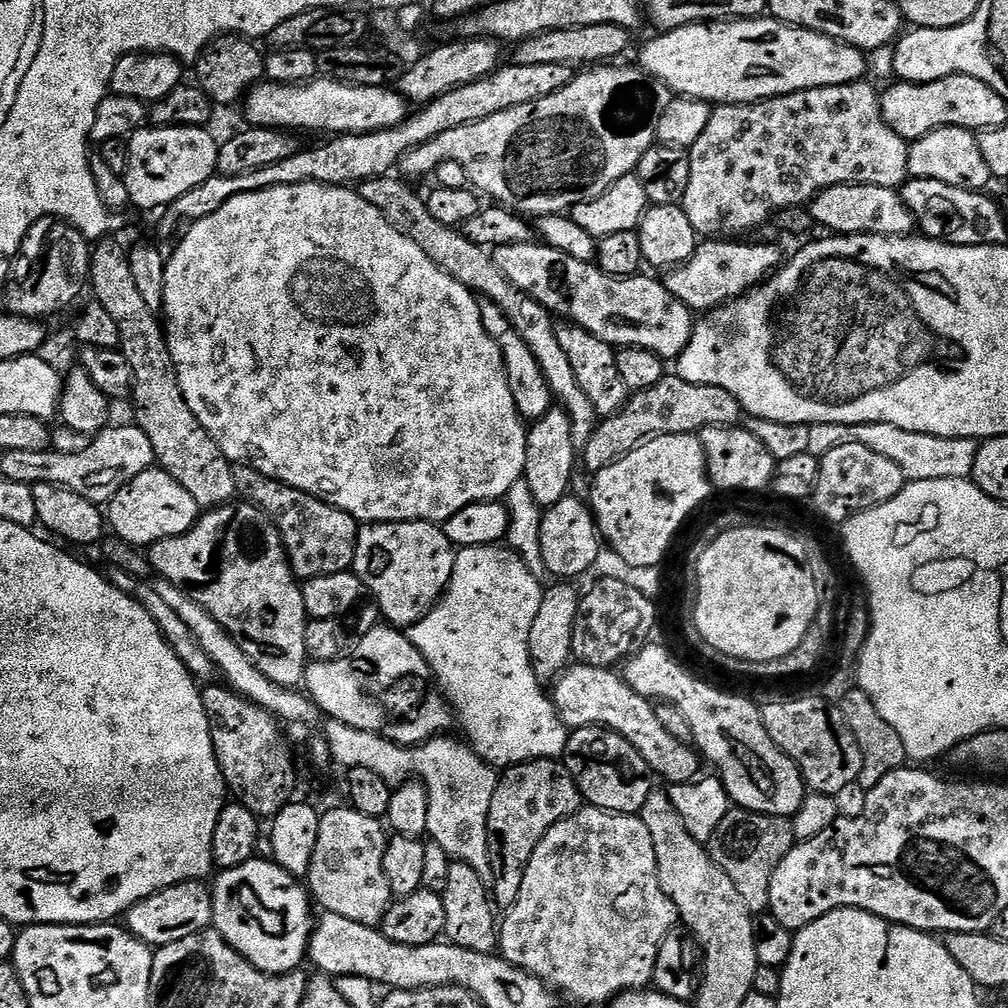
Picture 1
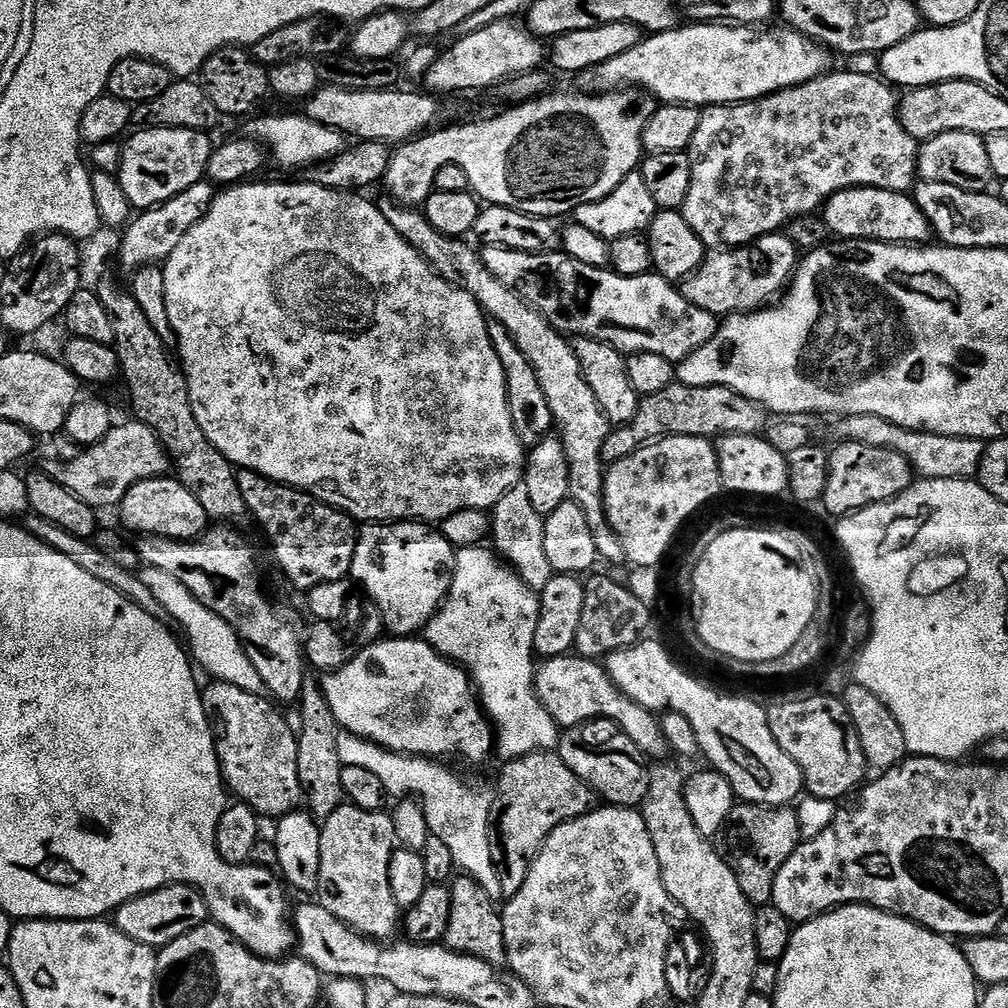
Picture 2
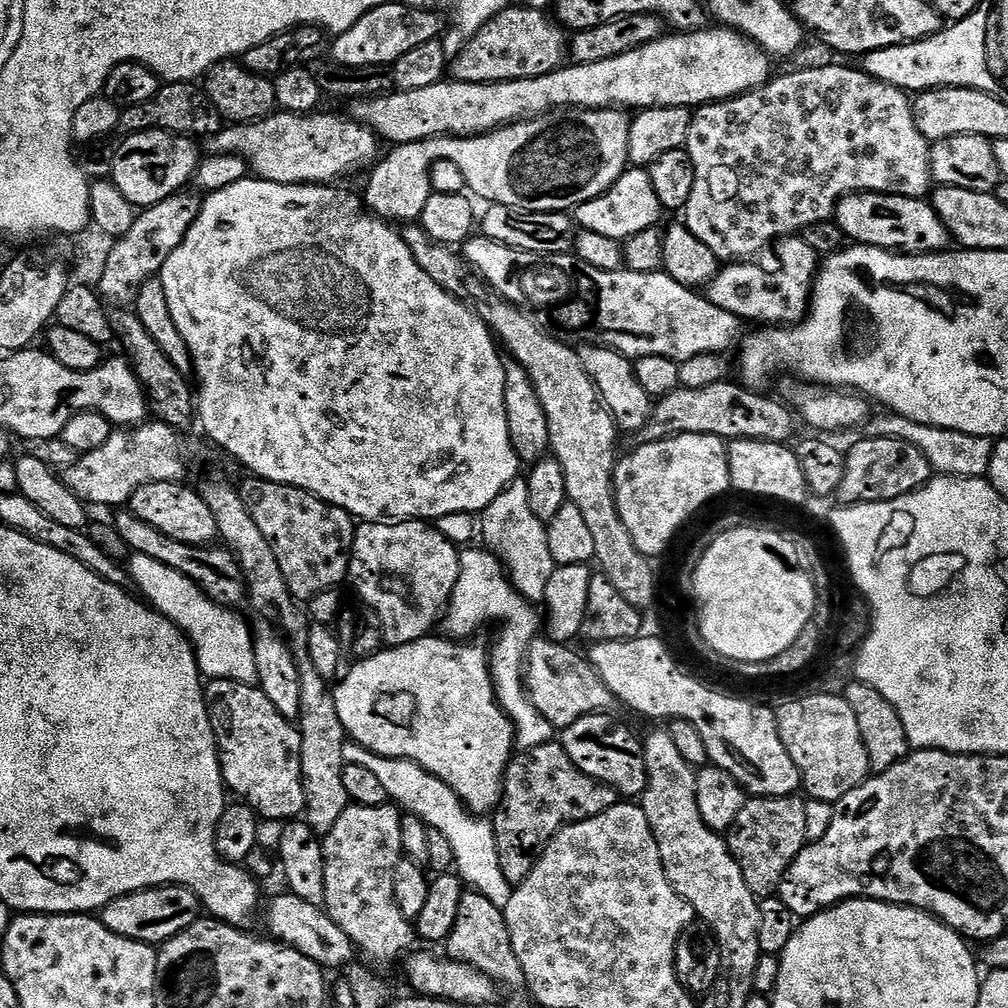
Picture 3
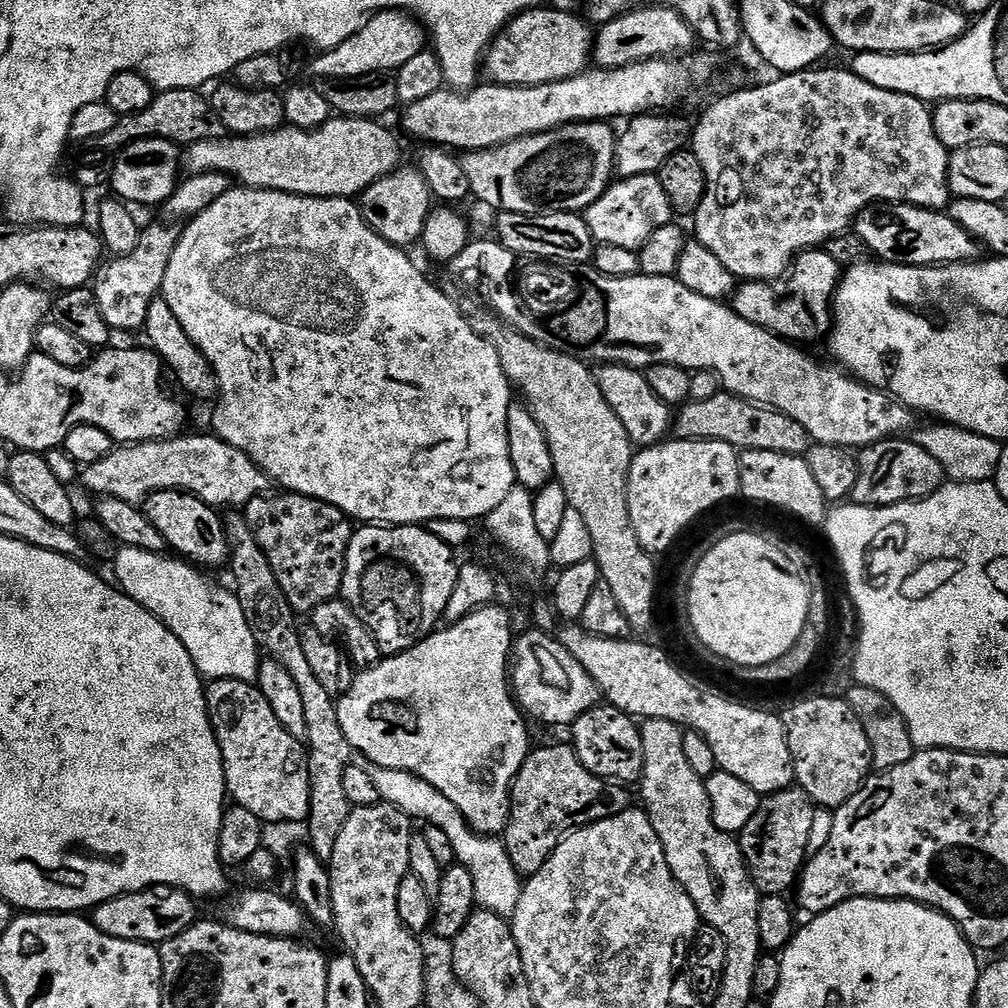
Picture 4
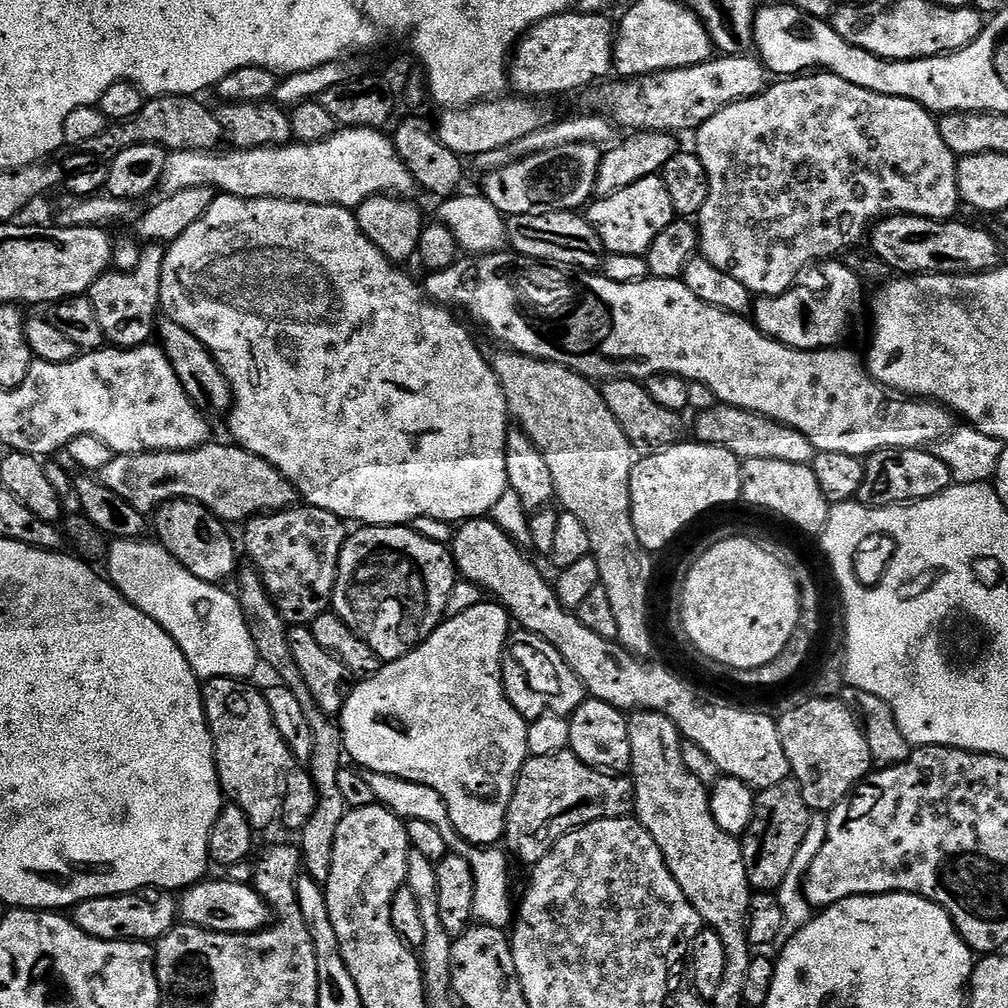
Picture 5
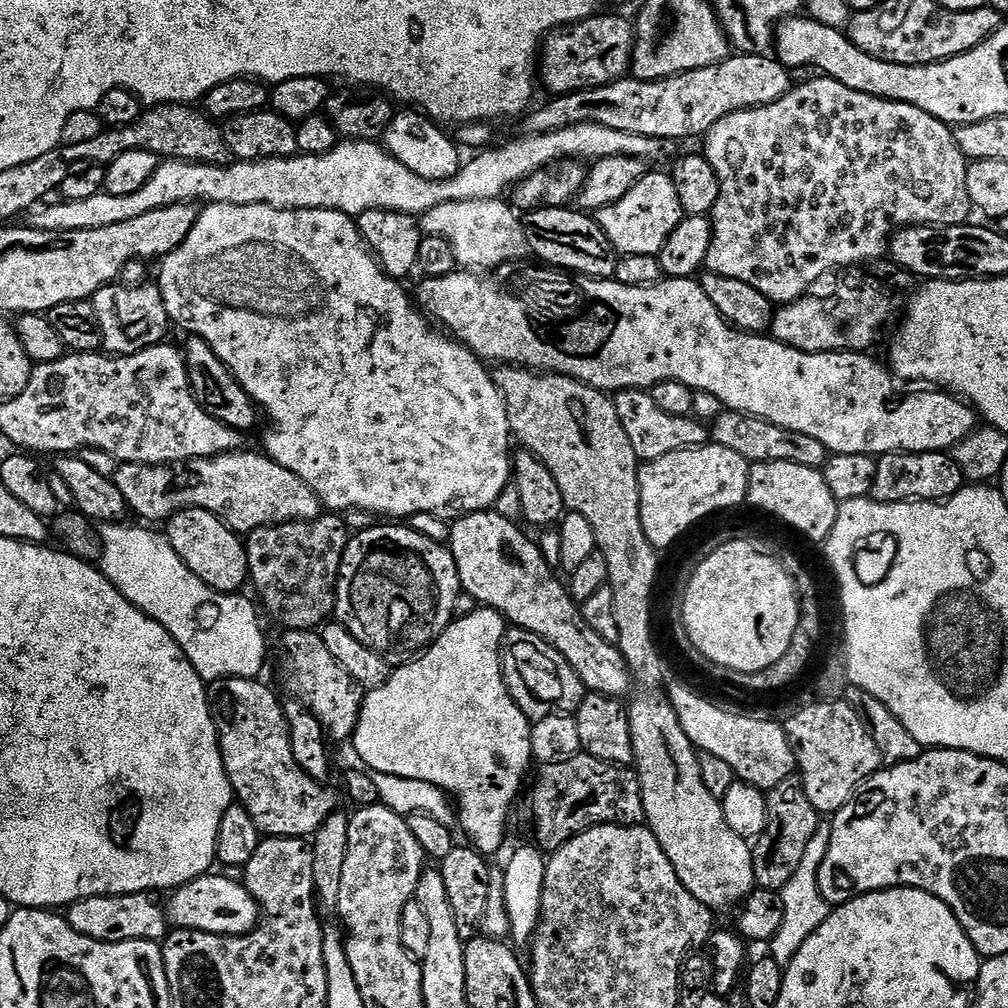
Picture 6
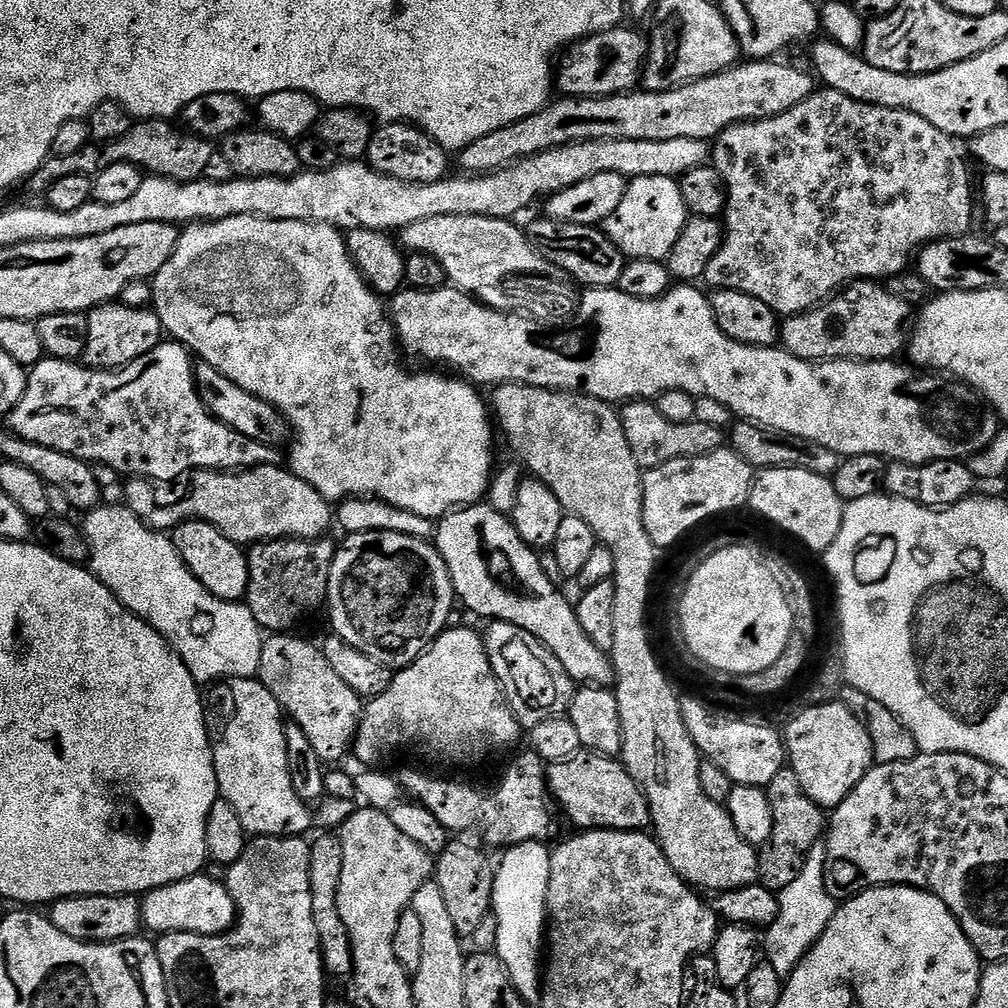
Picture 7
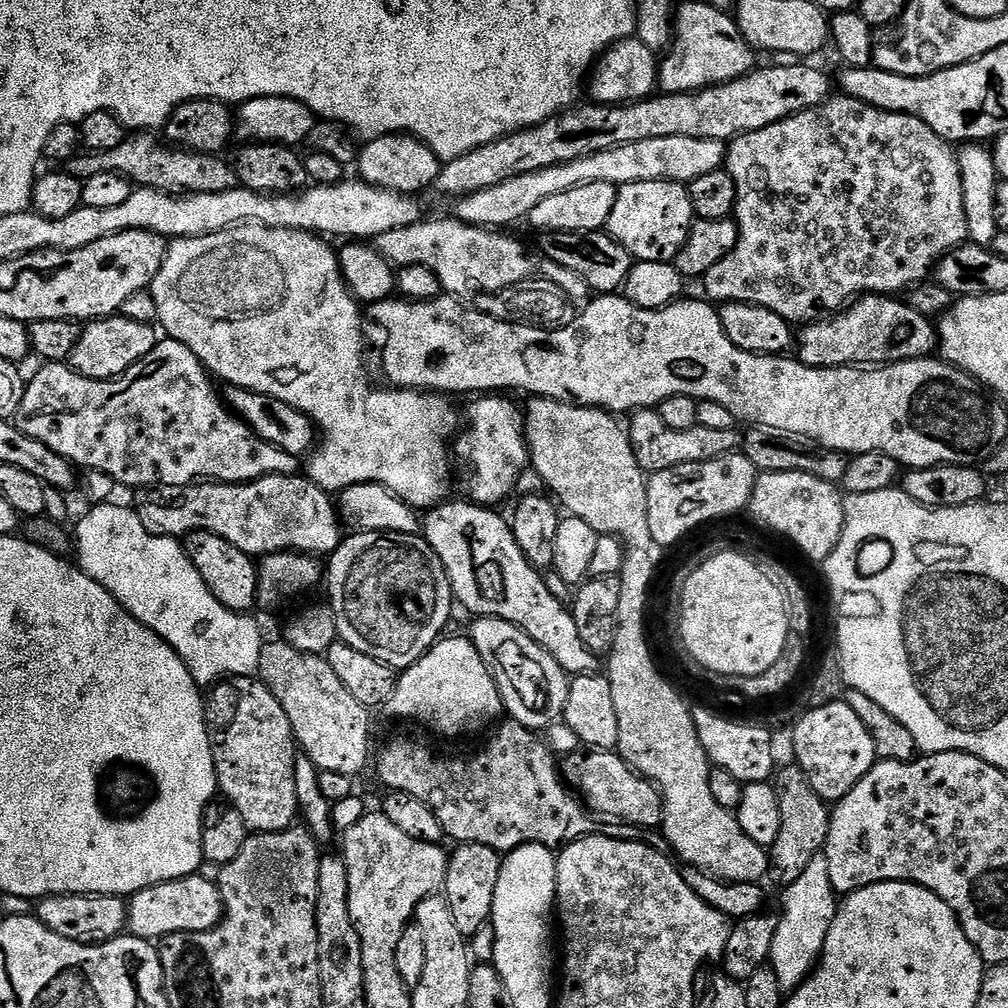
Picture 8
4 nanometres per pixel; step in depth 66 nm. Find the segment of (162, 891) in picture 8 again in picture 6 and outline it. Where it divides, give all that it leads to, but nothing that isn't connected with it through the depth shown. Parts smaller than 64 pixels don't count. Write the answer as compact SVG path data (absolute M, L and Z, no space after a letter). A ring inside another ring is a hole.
M216 875L199 876L197 880L175 889L171 893L172 901L167 901L166 915L176 928L189 928L195 932L209 932L219 936L245 936L262 919L257 897L253 893L251 896L238 881Z

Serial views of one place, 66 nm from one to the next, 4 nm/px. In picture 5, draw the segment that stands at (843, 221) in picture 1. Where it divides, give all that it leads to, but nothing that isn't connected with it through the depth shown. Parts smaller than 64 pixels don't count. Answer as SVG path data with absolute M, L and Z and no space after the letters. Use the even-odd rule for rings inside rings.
M897 214L875 221L870 232L871 251L882 257L900 274L951 272L953 276L992 272L1001 267L1004 252L984 228L959 224L959 219L931 220L925 216Z

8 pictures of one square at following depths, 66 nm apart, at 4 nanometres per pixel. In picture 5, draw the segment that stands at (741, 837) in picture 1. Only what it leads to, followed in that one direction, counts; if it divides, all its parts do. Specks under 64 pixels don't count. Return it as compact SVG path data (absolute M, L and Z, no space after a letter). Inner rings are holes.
M794 778L778 782L774 786L763 789L756 798L756 817L752 819L752 825L742 837L744 861L748 867L748 881L753 889L760 892L772 892L779 890L782 882L786 882L786 874L790 874L790 866L794 866L794 857L806 838L806 830L810 830L810 822L814 813L806 806L802 798L802 786Z

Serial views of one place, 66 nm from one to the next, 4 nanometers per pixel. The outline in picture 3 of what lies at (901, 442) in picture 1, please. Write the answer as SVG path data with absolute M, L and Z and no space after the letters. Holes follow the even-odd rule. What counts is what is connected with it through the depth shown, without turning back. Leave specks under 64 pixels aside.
M895 414L883 415L873 415L867 421L866 429L868 428L867 435L869 437L881 436L891 440L910 442L910 446L918 446L918 450L922 450L922 454L926 454L926 462L930 462L933 473L941 476L958 476L961 480L987 477L994 451L993 441L989 437L962 434L958 430L942 430Z

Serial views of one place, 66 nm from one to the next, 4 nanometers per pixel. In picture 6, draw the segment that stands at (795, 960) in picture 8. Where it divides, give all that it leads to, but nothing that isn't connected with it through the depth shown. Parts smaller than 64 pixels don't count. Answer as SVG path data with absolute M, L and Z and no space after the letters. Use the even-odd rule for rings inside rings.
M821 822L818 830L814 830L814 838L810 838L810 843L806 846L806 855L803 856L798 870L794 870L794 878L790 878L790 882L779 889L782 906L786 906L786 910L782 917L782 926L778 926L778 934L774 934L770 941L770 956L781 966L792 961L794 954L802 950L802 942L806 942L806 938L810 938L810 934L814 934L814 930L818 930L818 926L822 926L822 922L826 922L828 917L830 905L826 898L822 898L822 890L818 886L818 870L822 866L822 858L826 858L831 833L831 823Z

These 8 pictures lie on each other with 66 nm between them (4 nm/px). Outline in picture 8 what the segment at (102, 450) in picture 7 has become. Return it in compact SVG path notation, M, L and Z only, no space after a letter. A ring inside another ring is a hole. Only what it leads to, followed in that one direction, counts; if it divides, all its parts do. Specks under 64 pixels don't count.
M161 339L154 346L154 350L150 350L150 354L146 354L146 358L134 362L134 366L130 366L130 370L126 370L123 376L116 376L112 380L91 380L78 374L64 362L48 362L40 367L44 368L38 369L33 374L32 380L30 376L27 381L24 397L14 417L16 427L21 428L30 438L38 438L38 442L42 442L47 448L54 450L54 454L69 460L77 469L110 474L110 478L114 478L117 485L124 487L125 484L128 488L148 488L151 484L161 484L164 488L184 488L192 479L196 479L196 482L248 484L251 480L257 480L263 476L295 476L301 471L302 464L297 457L286 454L270 442L258 438L258 434L245 420L241 420L235 412L226 407L221 393L212 389L213 381L204 365L200 363L199 358L177 340Z

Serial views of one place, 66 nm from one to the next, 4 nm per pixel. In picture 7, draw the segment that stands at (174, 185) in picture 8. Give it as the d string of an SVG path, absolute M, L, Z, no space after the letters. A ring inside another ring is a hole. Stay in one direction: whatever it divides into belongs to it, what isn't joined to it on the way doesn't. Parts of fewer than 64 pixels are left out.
M142 120L133 123L132 129L117 140L101 144L90 142L82 150L78 150L78 154L49 155L48 159L41 163L40 169L30 178L30 185L32 184L34 191L44 194L50 186L54 186L54 182L58 182L58 178L66 178L70 174L82 174L94 178L99 172L106 170L106 166L114 166L114 162L130 162L145 173L165 176L171 180L226 182L233 179L232 167L230 162L226 162L219 143L193 136L183 127L175 128L172 124L175 123L168 120Z

